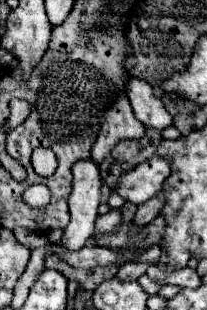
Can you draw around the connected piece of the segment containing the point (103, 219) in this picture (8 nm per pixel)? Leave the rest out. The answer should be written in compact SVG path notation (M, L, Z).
M112 209L110 213L106 215L100 215L96 219L96 229L102 229L102 231L110 231L114 227L118 227L122 223L122 211L120 209Z

